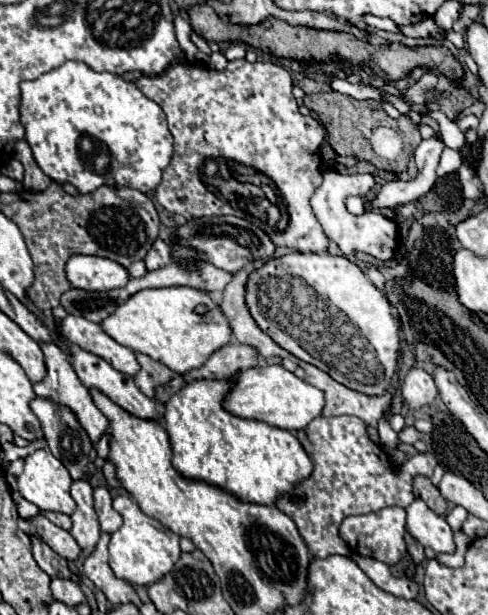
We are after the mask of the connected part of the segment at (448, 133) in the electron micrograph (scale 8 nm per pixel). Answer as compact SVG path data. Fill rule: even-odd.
M443 122L439 132L443 134L445 146L451 146L451 148L455 148L455 150L461 150L461 148L463 148L465 138L463 138L463 134L459 132L459 128L457 128L453 122Z

